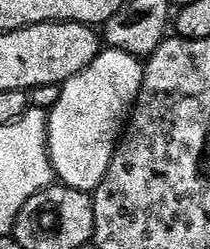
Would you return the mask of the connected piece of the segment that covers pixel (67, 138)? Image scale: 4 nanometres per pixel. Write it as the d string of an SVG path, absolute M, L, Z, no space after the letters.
M103 48L84 67L84 71L68 79L57 90L58 98L54 106L49 106L46 123L46 152L50 155L50 166L54 169L55 178L69 189L81 193L93 194L98 184L104 179L108 167L114 158L114 150L118 148L118 138L133 110L134 102L146 74L143 62L139 58L119 49Z

